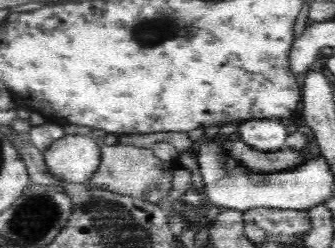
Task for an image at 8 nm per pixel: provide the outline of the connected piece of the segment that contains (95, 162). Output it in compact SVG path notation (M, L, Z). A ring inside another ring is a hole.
M66 134L43 151L49 173L65 182L84 183L97 172L101 163L101 145L92 135Z

